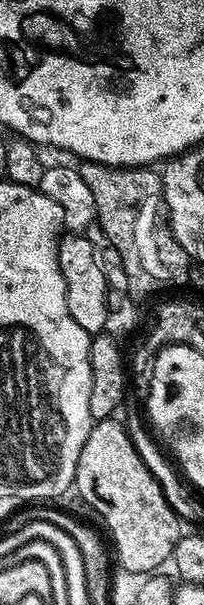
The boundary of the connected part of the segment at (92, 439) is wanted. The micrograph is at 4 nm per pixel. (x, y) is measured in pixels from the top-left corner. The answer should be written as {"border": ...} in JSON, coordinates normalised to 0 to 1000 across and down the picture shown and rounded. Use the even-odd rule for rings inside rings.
{"border":[[[559,691],[466,696],[392,747],[363,803],[387,820],[500,855],[559,894],[574,934],[593,940],[735,949],[779,940],[770,936],[838,927],[873,891],[902,881],[897,864],[824,833],[745,780],[725,780],[706,760],[686,760],[613,702],[598,706]]]}

